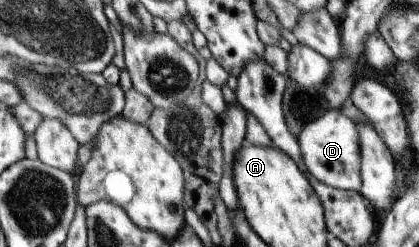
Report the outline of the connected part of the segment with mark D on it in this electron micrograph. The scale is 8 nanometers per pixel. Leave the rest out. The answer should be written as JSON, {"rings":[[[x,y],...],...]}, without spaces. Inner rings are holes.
{"rings":[[[328,109],[316,120],[305,124],[297,136],[304,170],[316,181],[343,191],[357,191],[359,175],[359,134],[352,119],[339,109]]]}

